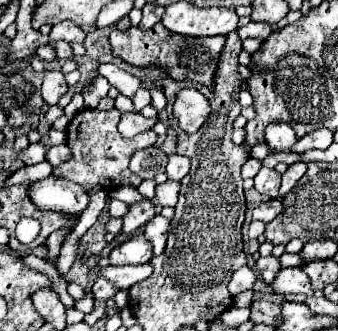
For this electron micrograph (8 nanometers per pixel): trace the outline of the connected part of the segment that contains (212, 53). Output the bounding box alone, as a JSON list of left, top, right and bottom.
[109,22,225,88]

